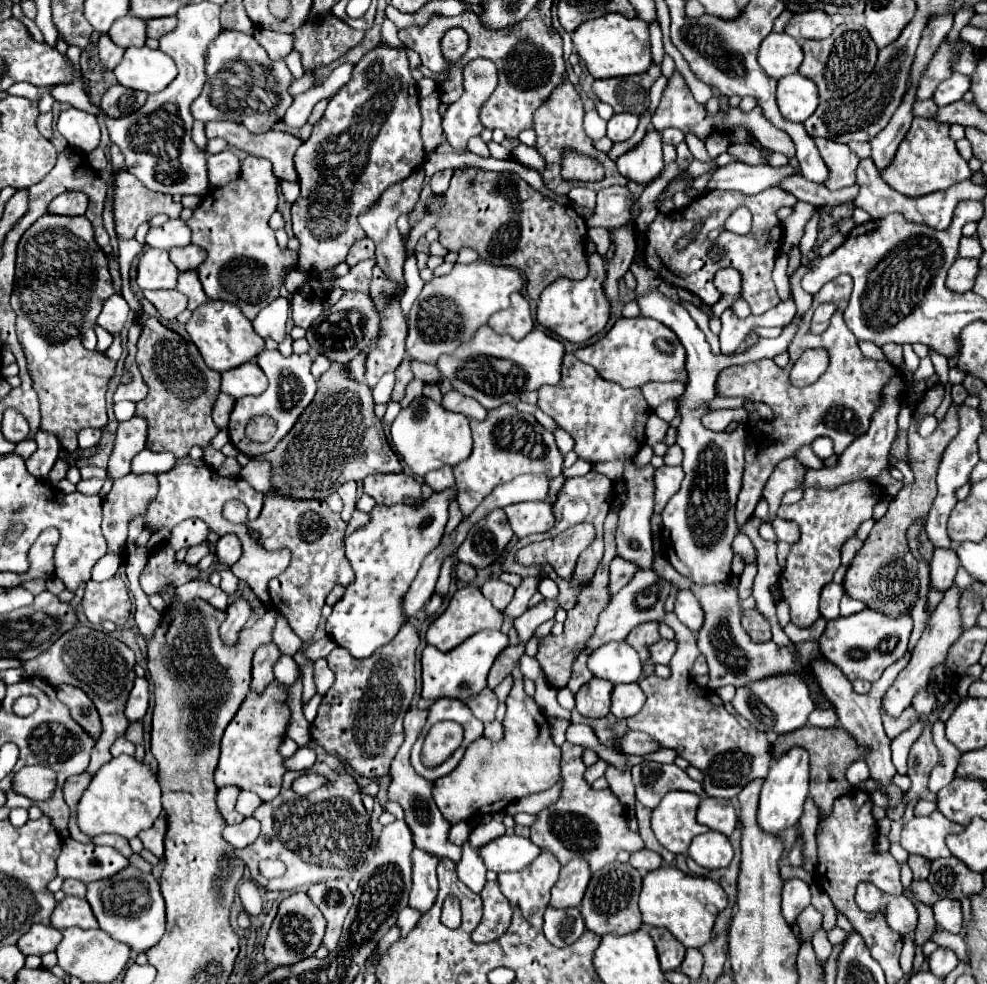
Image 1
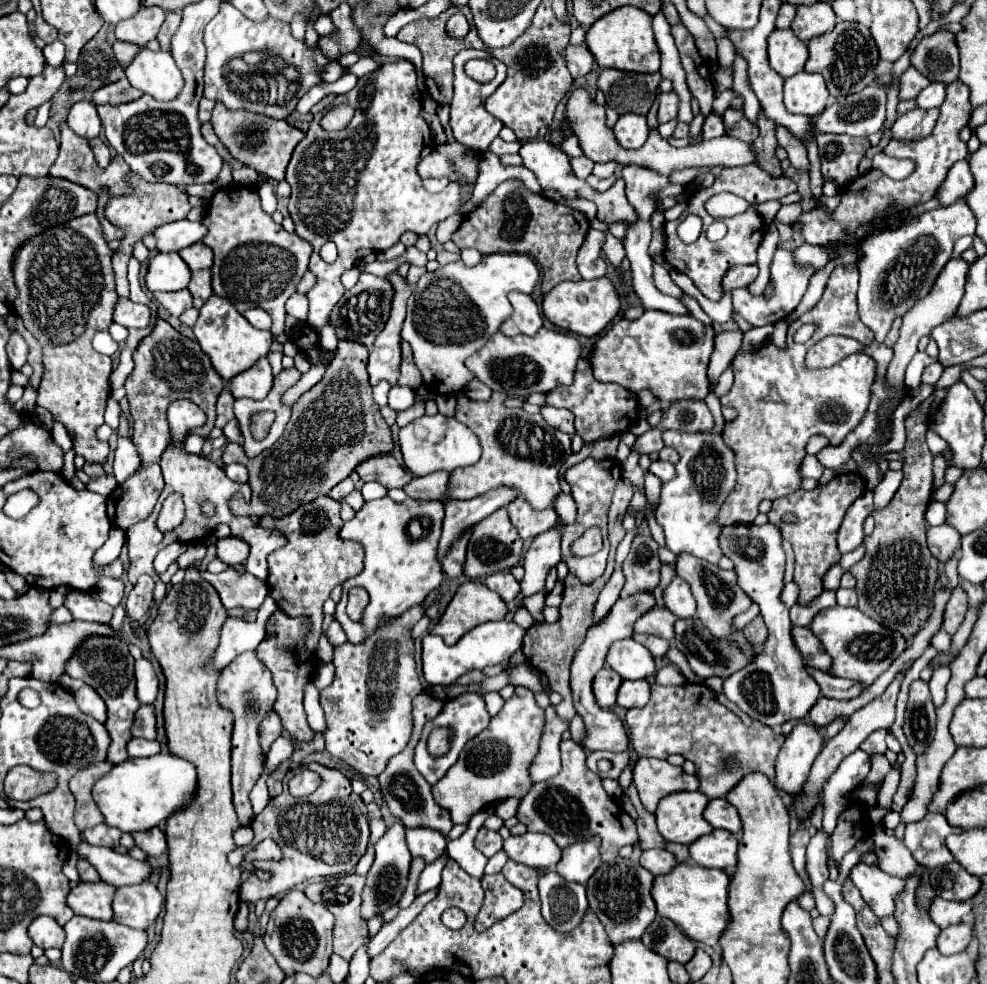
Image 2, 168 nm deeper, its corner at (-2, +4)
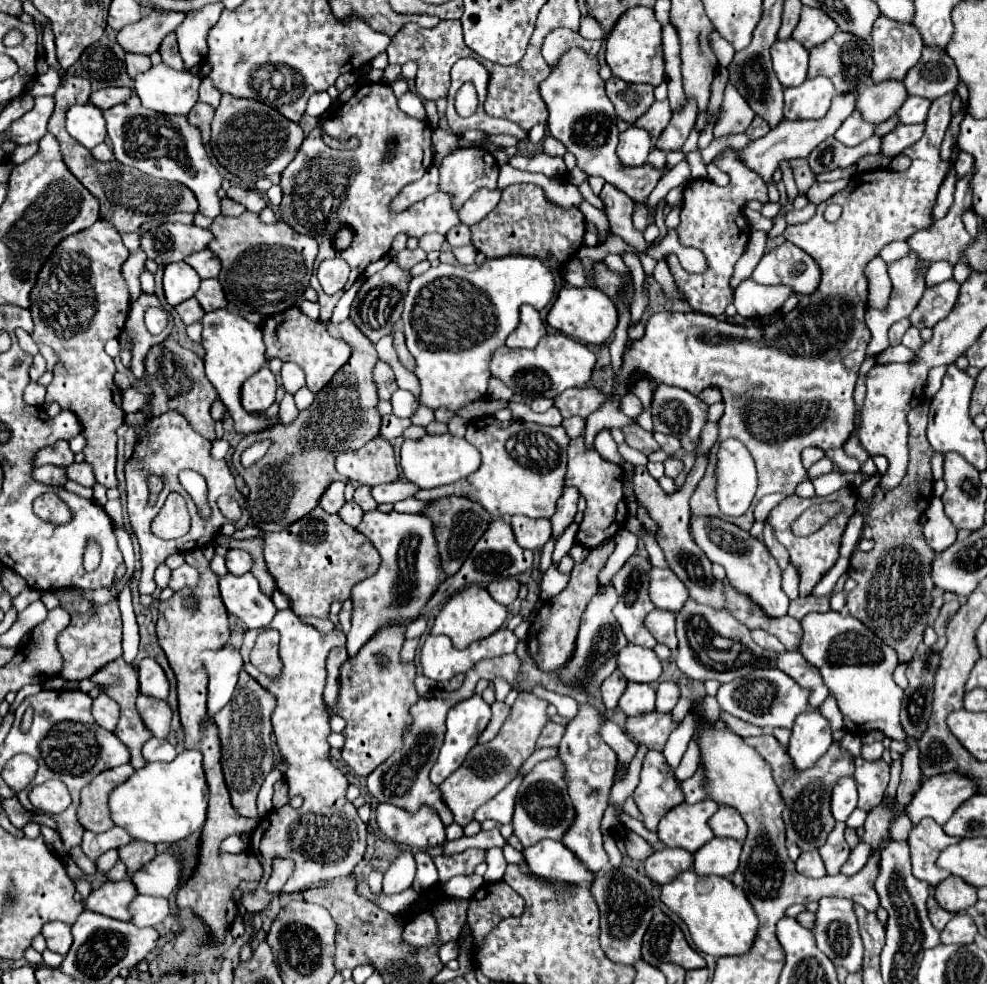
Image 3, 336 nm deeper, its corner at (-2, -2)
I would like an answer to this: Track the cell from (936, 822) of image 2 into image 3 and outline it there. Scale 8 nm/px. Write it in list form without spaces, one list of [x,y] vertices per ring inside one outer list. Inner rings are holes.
[[[923,819],[909,831],[909,847],[911,847],[911,863],[917,879],[927,881],[931,887],[949,877],[945,869],[935,865],[939,853],[947,847],[959,843],[959,839],[945,835],[943,827],[933,819]]]

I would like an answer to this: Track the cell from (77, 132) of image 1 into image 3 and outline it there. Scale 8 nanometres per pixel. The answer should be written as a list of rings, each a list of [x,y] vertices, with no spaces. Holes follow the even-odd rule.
[[[93,103],[73,105],[67,111],[67,131],[87,149],[97,147],[107,137],[105,119]]]

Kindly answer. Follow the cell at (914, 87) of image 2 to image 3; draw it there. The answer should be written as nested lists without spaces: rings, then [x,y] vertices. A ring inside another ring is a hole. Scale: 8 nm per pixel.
[[[899,81],[871,85],[865,91],[861,91],[857,99],[857,111],[863,115],[863,121],[879,125],[897,113],[905,97],[907,91]]]

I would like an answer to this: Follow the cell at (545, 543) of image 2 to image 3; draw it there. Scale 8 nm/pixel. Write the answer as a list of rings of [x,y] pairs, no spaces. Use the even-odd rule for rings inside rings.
[[[565,485],[563,495],[559,497],[559,503],[557,503],[557,513],[551,517],[553,537],[559,537],[565,531],[565,527],[573,521],[577,513],[577,501],[579,501],[579,491],[575,487]]]

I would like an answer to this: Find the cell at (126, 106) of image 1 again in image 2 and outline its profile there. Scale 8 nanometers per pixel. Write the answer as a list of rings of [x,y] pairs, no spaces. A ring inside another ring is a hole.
[[[127,77],[119,79],[117,83],[105,85],[99,91],[93,93],[93,103],[111,103],[111,105],[121,105],[121,103],[129,103],[139,99],[143,93],[139,93],[135,87],[131,87],[131,83],[127,81]]]

